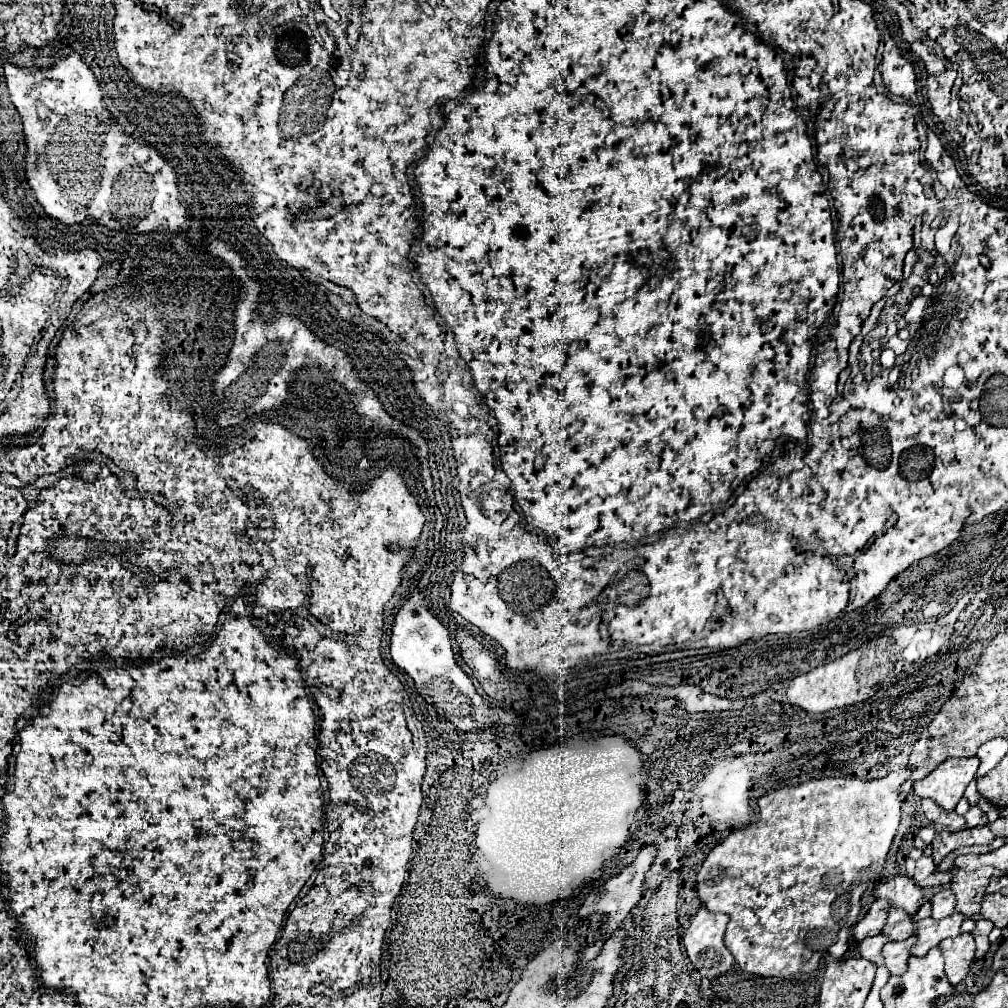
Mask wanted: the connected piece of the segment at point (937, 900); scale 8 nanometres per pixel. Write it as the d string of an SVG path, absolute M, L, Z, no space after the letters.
M944 889L940 893L936 893L932 897L932 917L934 919L944 919L948 915L954 913L954 905L956 905L956 897L950 889Z

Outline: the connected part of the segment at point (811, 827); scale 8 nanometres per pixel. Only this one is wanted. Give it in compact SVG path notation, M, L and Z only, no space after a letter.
M906 769L904 773L894 773L888 775L880 781L858 781L858 779L826 779L826 781L806 781L800 783L796 787L784 787L778 791L772 791L764 797L758 799L758 807L760 807L760 819L758 823L752 823L748 827L736 829L732 831L720 845L716 845L716 849L712 849L698 873L696 879L696 891L702 899L702 905L706 909L710 909L712 913L726 913L730 917L728 929L726 929L726 937L724 943L730 949L730 953L734 955L736 963L740 965L742 971L758 975L758 977L784 977L790 979L796 973L810 973L816 971L820 967L820 959L828 953L828 949L838 943L838 947L844 947L844 953L848 951L850 945L850 935L852 935L852 927L860 921L860 911L862 911L862 903L860 897L862 893L868 889L870 883L876 883L880 877L880 871L884 867L888 849L892 845L892 839L896 835L898 823L900 823L900 785L910 777L910 771Z

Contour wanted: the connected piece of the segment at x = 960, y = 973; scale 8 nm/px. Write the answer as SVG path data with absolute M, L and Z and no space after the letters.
M960 933L956 937L948 937L940 943L940 951L946 959L946 977L952 985L958 985L970 971L974 961L974 937L970 933Z

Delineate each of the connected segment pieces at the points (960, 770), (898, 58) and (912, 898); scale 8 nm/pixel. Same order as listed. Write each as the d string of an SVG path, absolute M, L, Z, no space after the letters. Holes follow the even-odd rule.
M950 759L940 763L928 777L914 783L914 793L918 797L928 797L936 801L942 809L952 811L964 795L964 789L974 779L980 759Z
M889 35L884 36L884 61L877 69L889 91L908 99L917 105L916 75L912 63L906 61ZM913 97L913 98L912 98Z
M896 875L888 881L882 881L876 887L874 895L876 897L886 897L892 903L892 907L896 907L896 909L900 907L910 915L914 915L924 901L922 887L918 887L908 875Z

